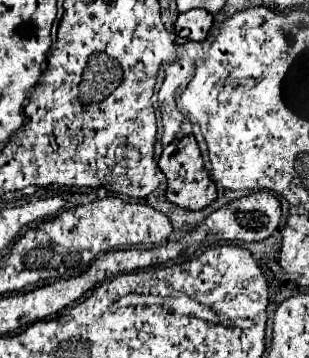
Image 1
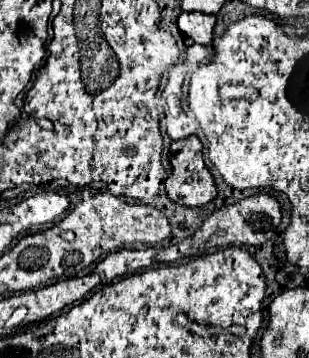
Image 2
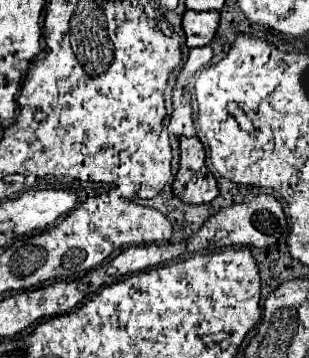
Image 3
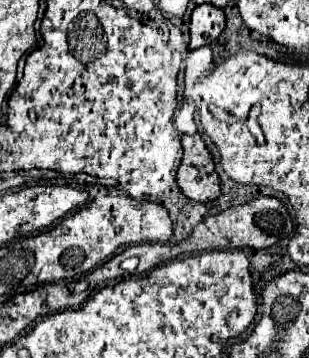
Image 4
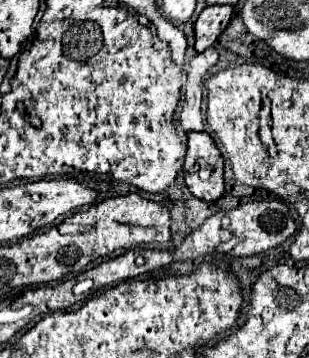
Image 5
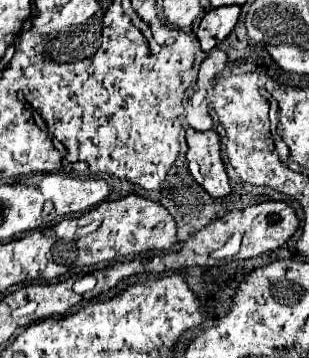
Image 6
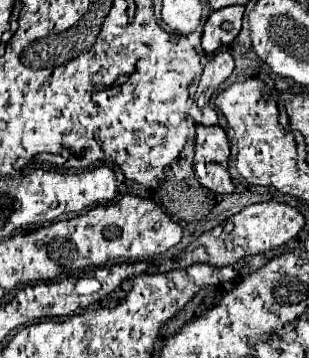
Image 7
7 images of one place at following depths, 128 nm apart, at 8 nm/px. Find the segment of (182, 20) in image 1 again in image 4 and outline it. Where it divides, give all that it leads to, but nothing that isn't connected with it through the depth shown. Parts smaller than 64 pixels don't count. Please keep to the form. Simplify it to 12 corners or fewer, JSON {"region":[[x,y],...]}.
{"region":[[196,6],[190,50],[214,42],[226,28],[224,10]]}

